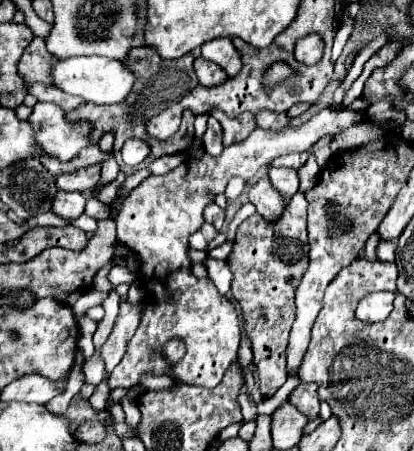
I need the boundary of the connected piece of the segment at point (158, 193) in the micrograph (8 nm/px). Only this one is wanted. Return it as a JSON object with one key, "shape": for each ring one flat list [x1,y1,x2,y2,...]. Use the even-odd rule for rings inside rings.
{"shape":[[326,108,296,130,284,128,276,132,256,128,244,142,224,148,218,158,204,154,204,158,200,160,184,160,172,172,164,176,152,176,130,192,130,196,122,202,120,214,114,218,118,226,118,242,138,254,142,268,158,268,158,264,164,264,166,276,152,278,146,284,148,292,154,294,154,300,146,306,144,318,140,320,136,334,128,342,124,358,112,372,112,388,138,386,140,374,144,372,174,376,180,382,204,388,214,388,220,384,226,368,238,356,240,324,232,302,226,296,218,294,208,278,196,278,190,272,190,262,186,256,188,238,204,224,204,206,208,202,214,202,216,194,224,192,232,176,250,180,260,170,260,166,268,164,270,160,292,152,306,152,324,134,342,132,354,124,364,122,366,116,366,112,358,110,346,108,342,112,334,112],[170,338,182,338,186,342,186,356,178,364,170,364,166,358,162,358,160,352]]}

